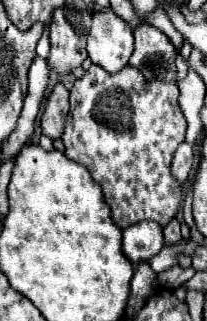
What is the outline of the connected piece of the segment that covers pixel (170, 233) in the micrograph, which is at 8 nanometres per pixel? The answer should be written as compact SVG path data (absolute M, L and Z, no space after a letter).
M174 218L170 220L170 224L162 230L164 234L164 240L166 240L166 246L174 246L178 242L182 242L182 236L180 236L180 222Z

